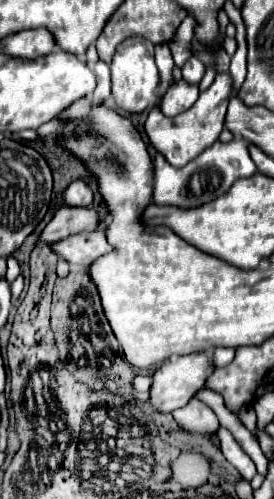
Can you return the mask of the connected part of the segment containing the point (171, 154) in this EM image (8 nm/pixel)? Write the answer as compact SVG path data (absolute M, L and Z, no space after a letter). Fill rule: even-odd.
M224 72L224 74L216 74L216 80L207 90L200 93L198 100L189 110L174 118L162 116L158 106L154 106L146 120L146 134L152 142L152 146L172 166L182 168L184 164L188 164L188 160L192 160L194 156L198 156L202 150L206 150L208 146L212 146L218 140L218 136L224 128L224 116L226 116L226 106L228 106L230 96L232 96L232 76L228 72ZM174 126L175 132L166 131L172 130Z

